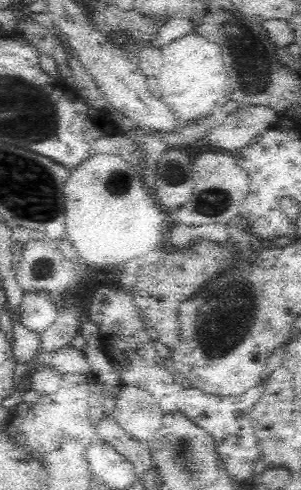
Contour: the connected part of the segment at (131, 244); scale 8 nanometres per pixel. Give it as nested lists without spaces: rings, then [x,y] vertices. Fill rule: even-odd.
[[[100,154],[89,157],[80,167],[76,167],[67,179],[64,190],[66,239],[72,244],[82,264],[98,267],[122,266],[122,263],[140,257],[148,251],[158,249],[167,243],[171,224],[168,214],[156,205],[150,191],[144,186],[140,165],[132,165],[123,157]]]

